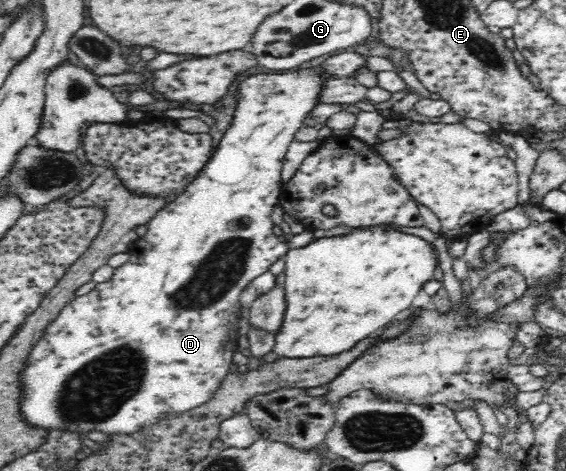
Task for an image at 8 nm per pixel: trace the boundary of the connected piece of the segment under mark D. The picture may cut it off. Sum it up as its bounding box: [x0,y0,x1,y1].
[21,65,333,434]

